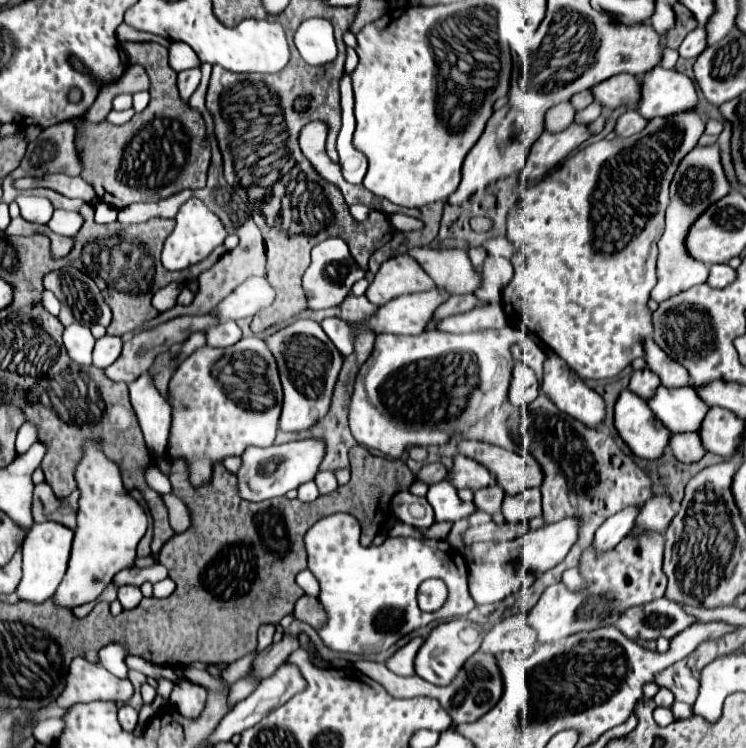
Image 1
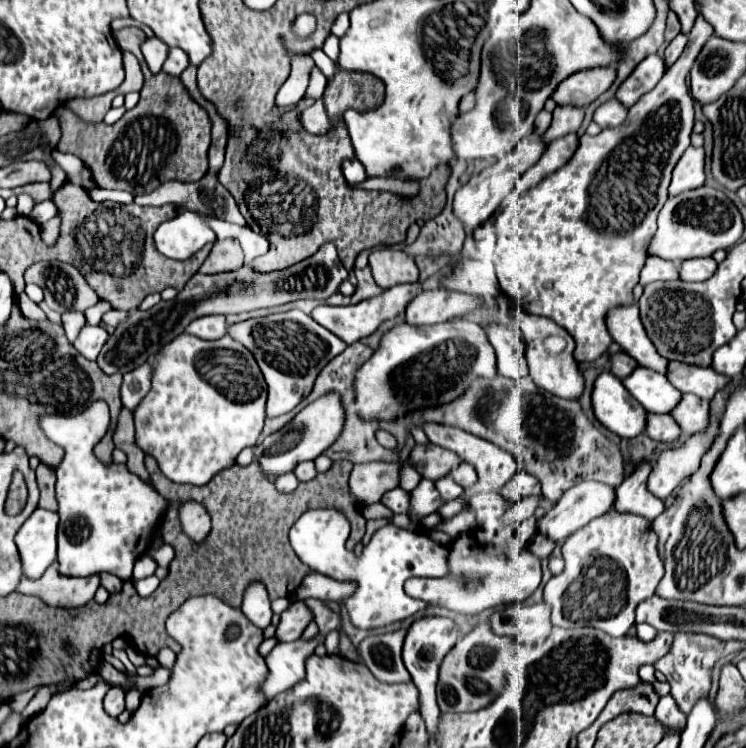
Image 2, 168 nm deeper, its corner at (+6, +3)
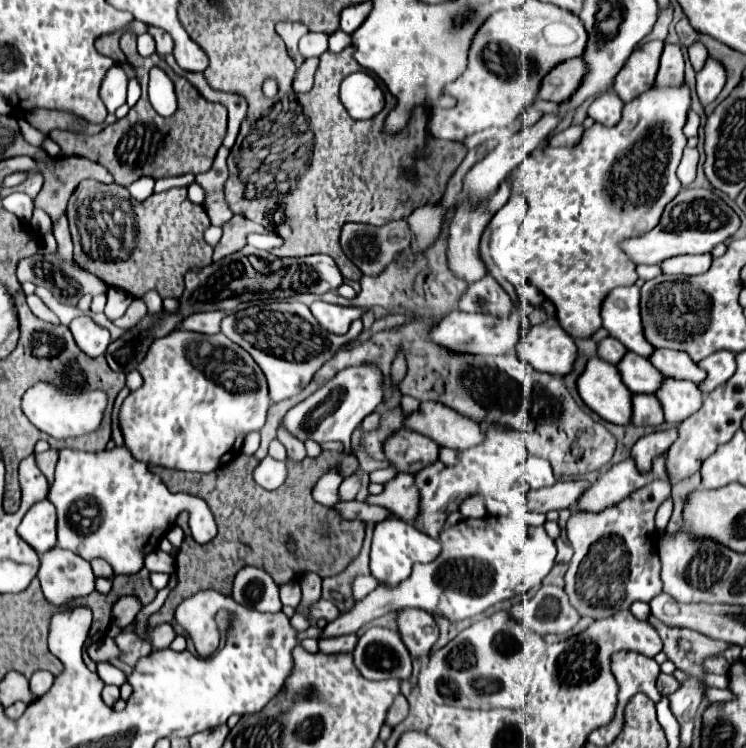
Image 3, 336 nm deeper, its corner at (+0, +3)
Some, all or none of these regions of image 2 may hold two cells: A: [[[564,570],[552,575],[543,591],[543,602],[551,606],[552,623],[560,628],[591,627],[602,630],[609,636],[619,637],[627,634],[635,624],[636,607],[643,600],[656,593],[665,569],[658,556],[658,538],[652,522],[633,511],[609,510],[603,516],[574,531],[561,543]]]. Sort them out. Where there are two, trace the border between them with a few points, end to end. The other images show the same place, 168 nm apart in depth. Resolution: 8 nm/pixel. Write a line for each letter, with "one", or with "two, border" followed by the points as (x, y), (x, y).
A: one

